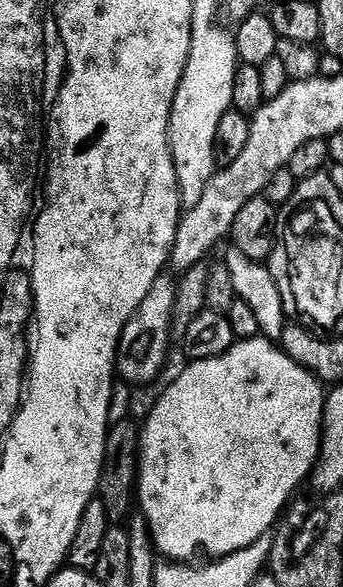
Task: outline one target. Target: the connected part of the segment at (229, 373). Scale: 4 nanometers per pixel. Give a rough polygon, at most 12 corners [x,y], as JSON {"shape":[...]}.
{"shape":[[260,335],[193,361],[138,441],[171,563],[268,536],[323,382]]}

